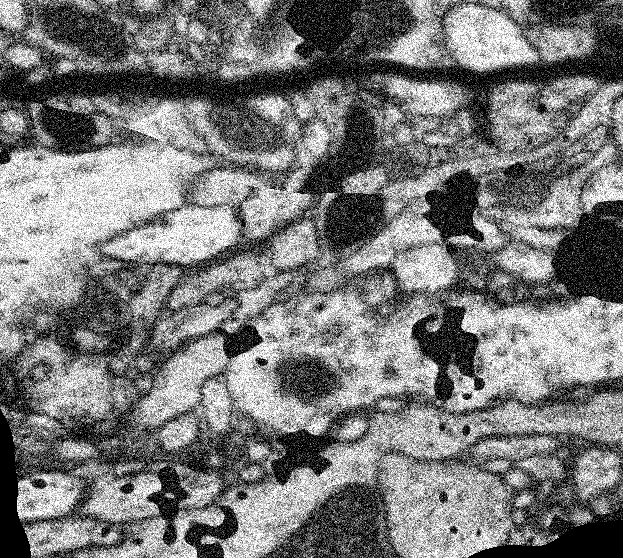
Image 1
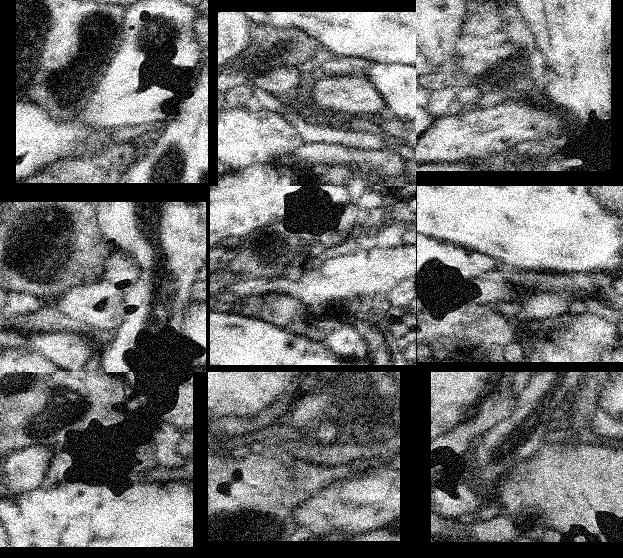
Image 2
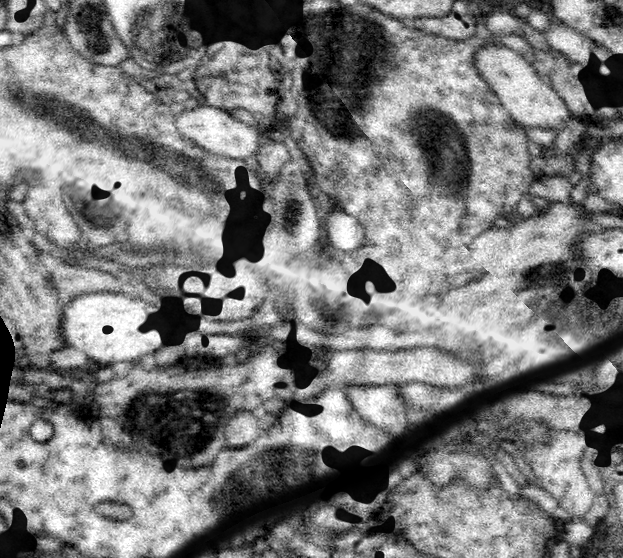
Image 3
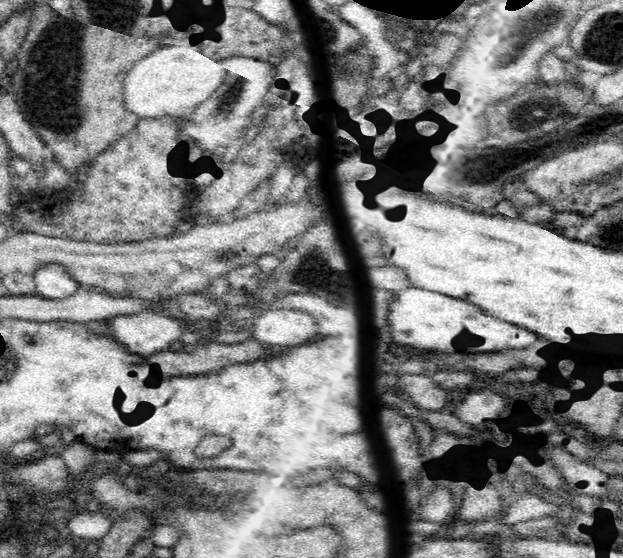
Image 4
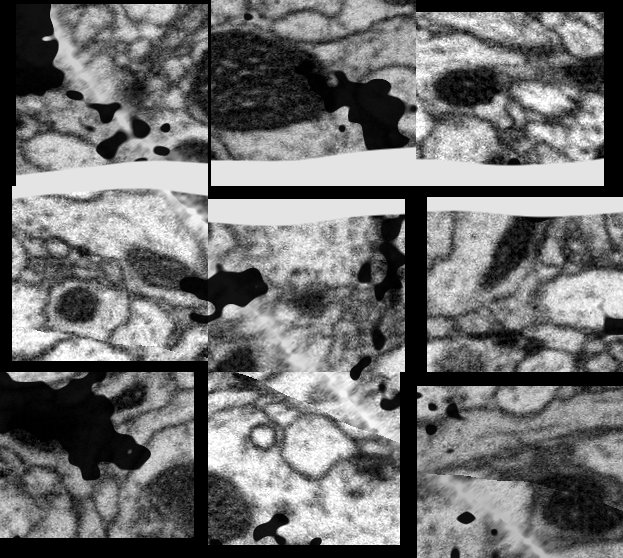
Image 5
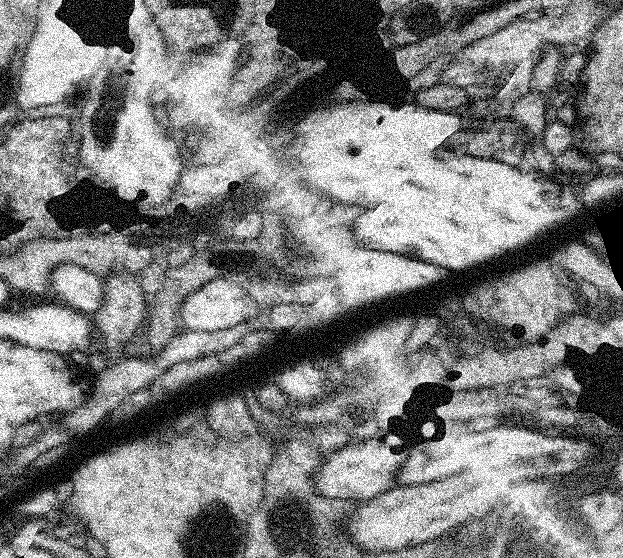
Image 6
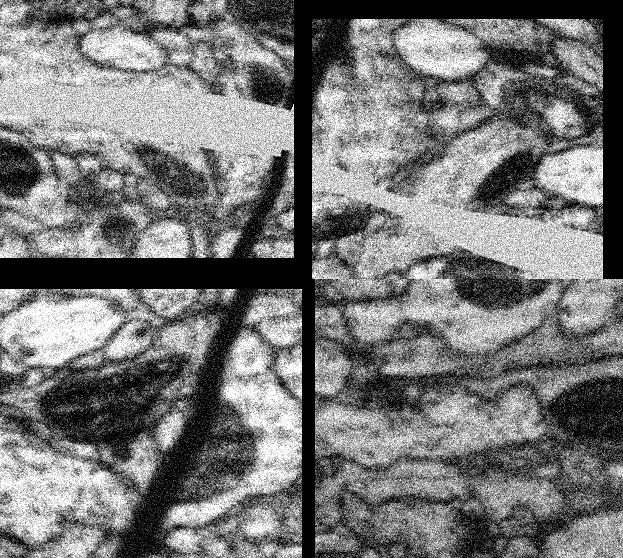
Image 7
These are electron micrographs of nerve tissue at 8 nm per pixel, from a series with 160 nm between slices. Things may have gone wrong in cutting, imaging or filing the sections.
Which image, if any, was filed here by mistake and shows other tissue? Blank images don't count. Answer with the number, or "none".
none

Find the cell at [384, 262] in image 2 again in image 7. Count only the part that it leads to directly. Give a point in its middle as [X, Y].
[121, 47]

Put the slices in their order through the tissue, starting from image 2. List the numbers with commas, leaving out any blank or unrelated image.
2, 6, 4, 1, 5, 7, 3

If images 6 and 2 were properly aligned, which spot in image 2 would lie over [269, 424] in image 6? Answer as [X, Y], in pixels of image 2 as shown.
[326, 462]

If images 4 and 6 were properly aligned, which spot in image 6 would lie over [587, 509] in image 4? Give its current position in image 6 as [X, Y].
[539, 390]

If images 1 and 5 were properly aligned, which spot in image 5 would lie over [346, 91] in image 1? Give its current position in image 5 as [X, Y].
[250, 261]

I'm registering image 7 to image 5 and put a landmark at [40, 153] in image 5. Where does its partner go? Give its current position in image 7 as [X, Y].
[73, 53]

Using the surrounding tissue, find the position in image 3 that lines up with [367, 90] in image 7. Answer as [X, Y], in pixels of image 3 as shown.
[463, 144]

